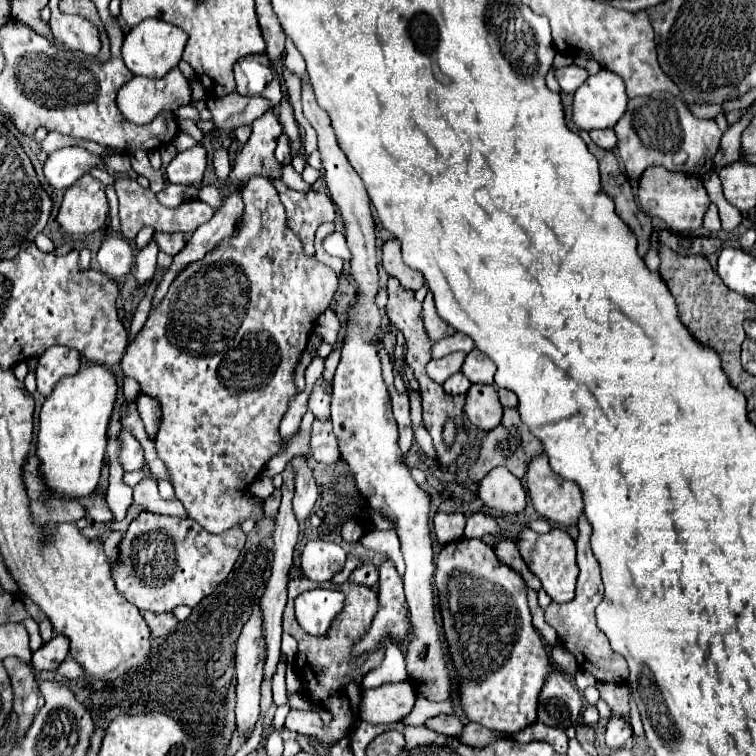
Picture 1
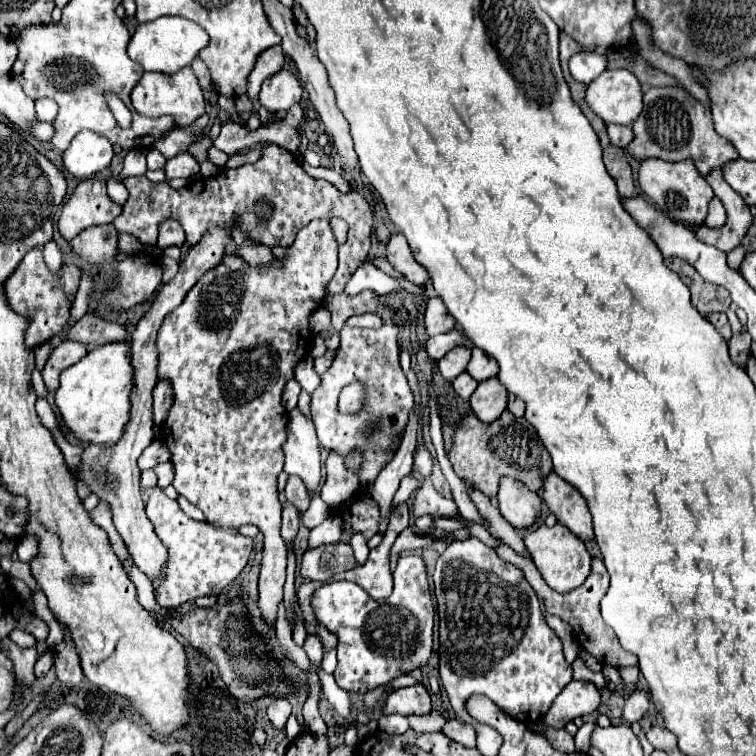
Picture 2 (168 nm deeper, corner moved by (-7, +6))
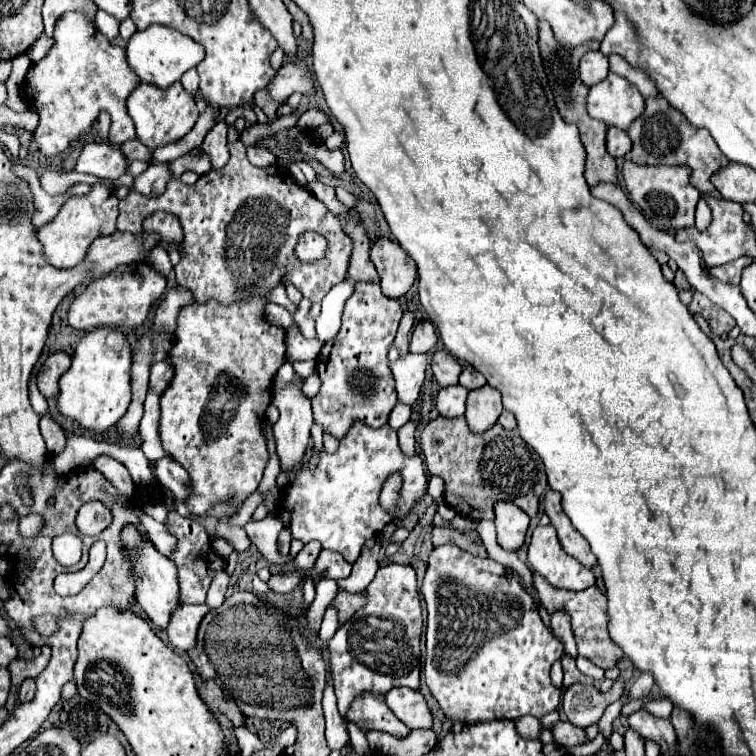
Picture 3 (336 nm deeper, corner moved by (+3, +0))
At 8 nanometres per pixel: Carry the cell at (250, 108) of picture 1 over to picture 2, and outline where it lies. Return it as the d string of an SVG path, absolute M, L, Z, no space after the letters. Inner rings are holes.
M283 69L263 81L259 101L267 111L287 111L289 107L299 103L301 95L303 95L303 87L295 77L295 73Z

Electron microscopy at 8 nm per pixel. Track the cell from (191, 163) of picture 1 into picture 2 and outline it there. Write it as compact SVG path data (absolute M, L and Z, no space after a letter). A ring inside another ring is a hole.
M187 151L167 159L167 163L165 163L167 179L173 179L173 177L189 179L189 177L193 177L197 173L199 173L199 161L191 153L187 153Z

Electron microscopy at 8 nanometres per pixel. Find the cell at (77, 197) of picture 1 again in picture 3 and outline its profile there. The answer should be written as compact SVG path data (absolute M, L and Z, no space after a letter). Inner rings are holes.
M95 183L87 195L69 197L57 217L45 227L41 227L37 233L37 239L43 245L43 259L47 259L47 263L57 269L69 269L79 265L85 259L89 245L97 237L117 231L117 203L119 199L115 195L115 187L105 183Z

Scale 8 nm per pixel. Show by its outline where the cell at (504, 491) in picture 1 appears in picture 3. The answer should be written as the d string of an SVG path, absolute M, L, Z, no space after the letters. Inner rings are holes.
M499 501L495 505L495 527L497 527L497 541L507 551L517 551L529 527L529 515L521 511L517 505L509 501Z

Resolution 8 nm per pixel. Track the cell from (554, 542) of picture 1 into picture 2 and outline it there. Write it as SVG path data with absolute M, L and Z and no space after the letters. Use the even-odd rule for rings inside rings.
M555 523L553 527L541 525L533 531L527 531L523 541L533 557L533 563L537 565L545 583L553 591L569 593L569 591L577 589L579 585L583 585L583 581L587 579L587 575L591 571L591 555L585 549L583 541L579 537L575 537L575 533L571 533L565 525L561 525L561 523Z

